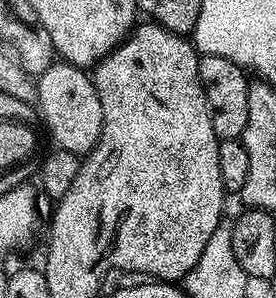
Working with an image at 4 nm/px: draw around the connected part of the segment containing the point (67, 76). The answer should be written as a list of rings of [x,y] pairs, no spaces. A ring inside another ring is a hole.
[[[56,61],[38,76],[37,111],[41,123],[47,126],[51,139],[60,151],[68,151],[80,157],[92,151],[101,137],[103,114],[101,101],[92,76],[82,67],[74,67],[66,61]]]

